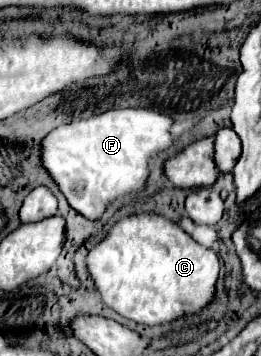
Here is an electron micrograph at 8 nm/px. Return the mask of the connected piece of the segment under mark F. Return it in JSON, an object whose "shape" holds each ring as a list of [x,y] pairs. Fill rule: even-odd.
{"shape":[[[118,108],[104,114],[90,116],[86,120],[76,120],[52,130],[42,146],[44,146],[44,168],[58,182],[62,194],[70,202],[70,206],[80,212],[84,218],[98,222],[108,206],[122,198],[126,192],[140,192],[146,188],[150,176],[150,160],[154,154],[168,150],[174,144],[174,136],[170,134],[174,120],[170,116],[158,114],[148,108]]]}

